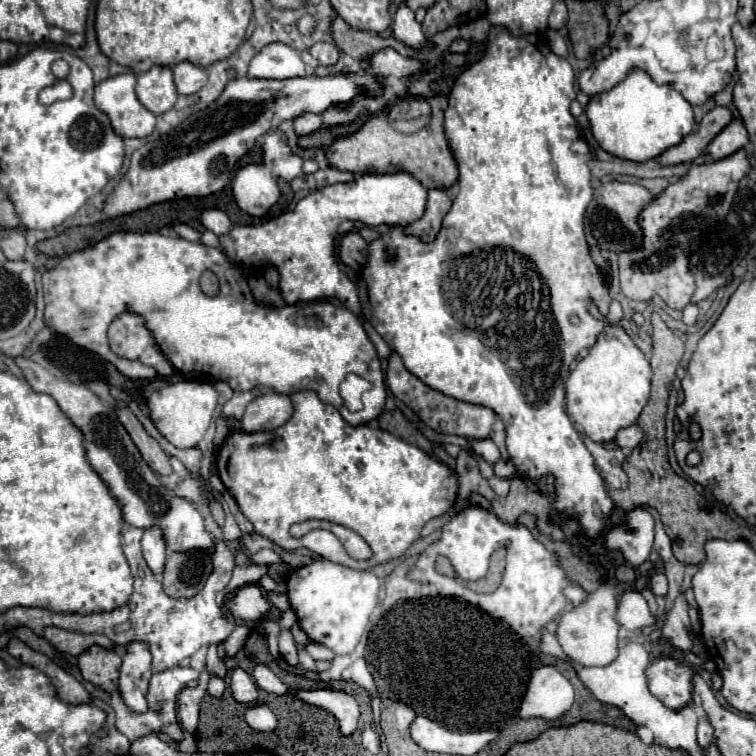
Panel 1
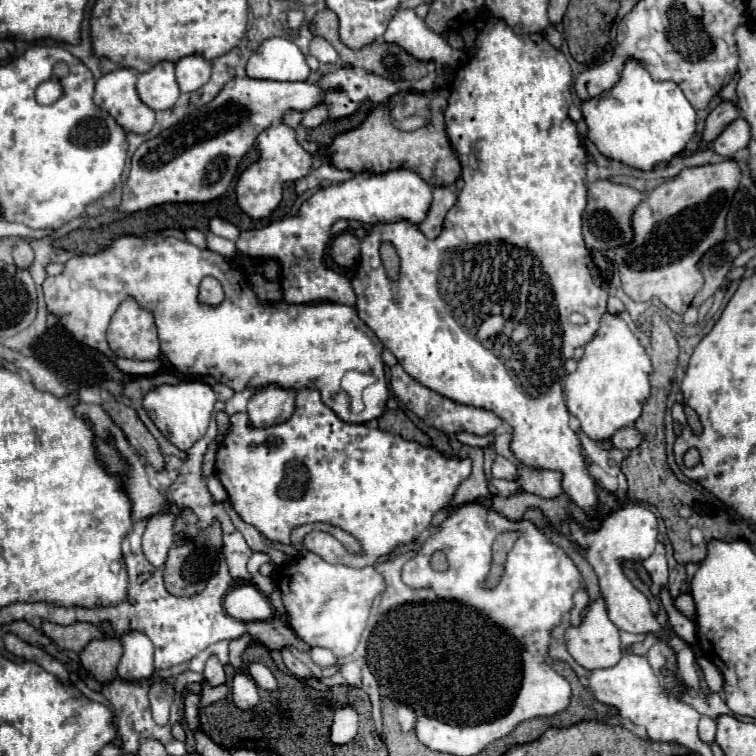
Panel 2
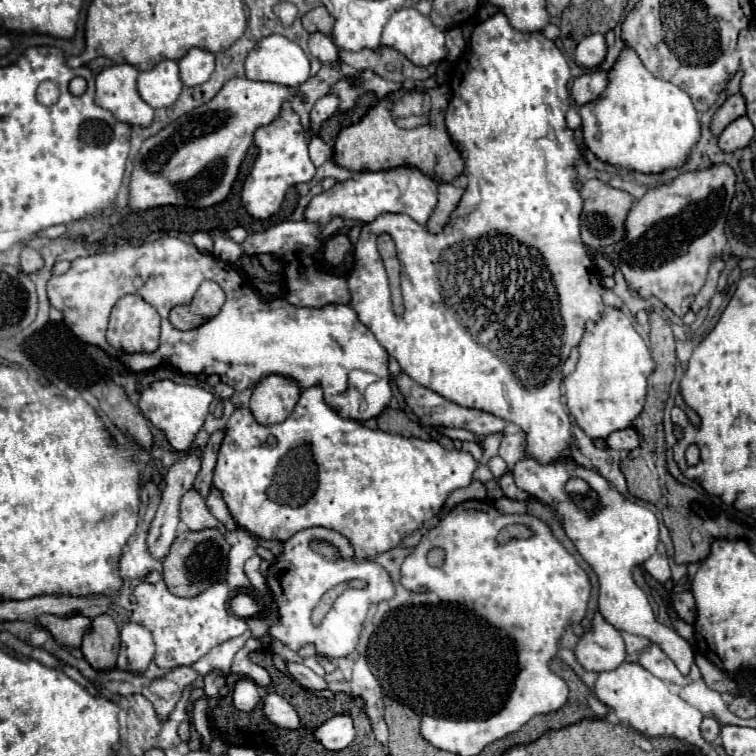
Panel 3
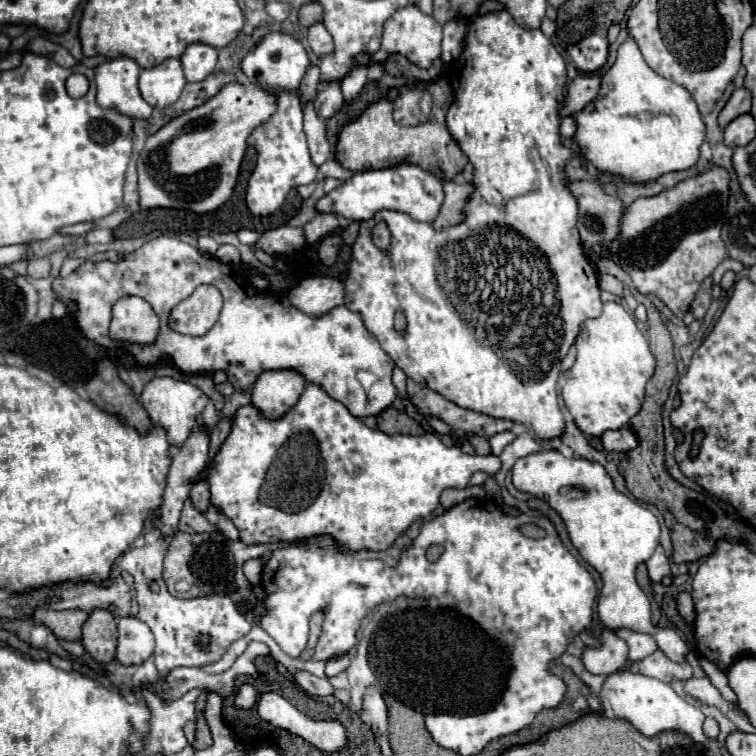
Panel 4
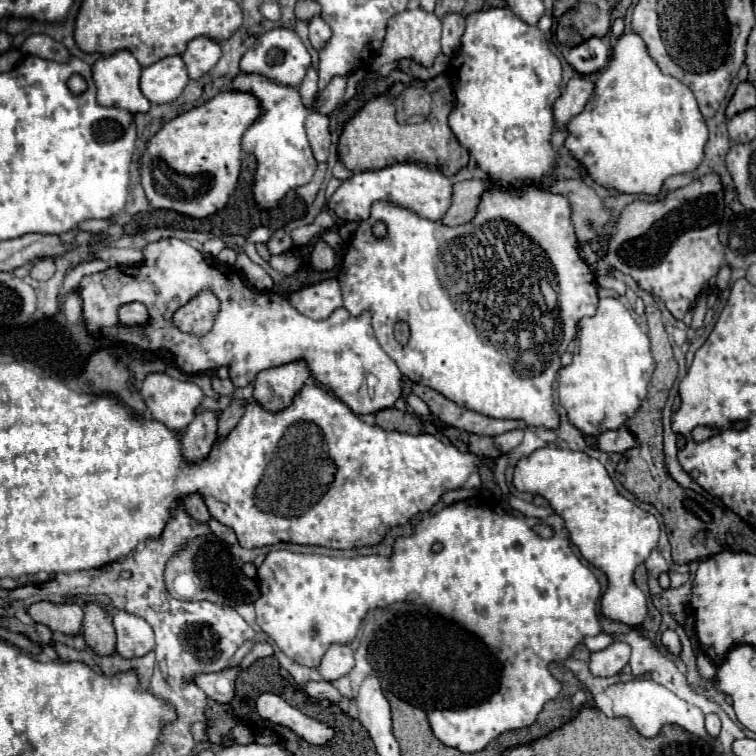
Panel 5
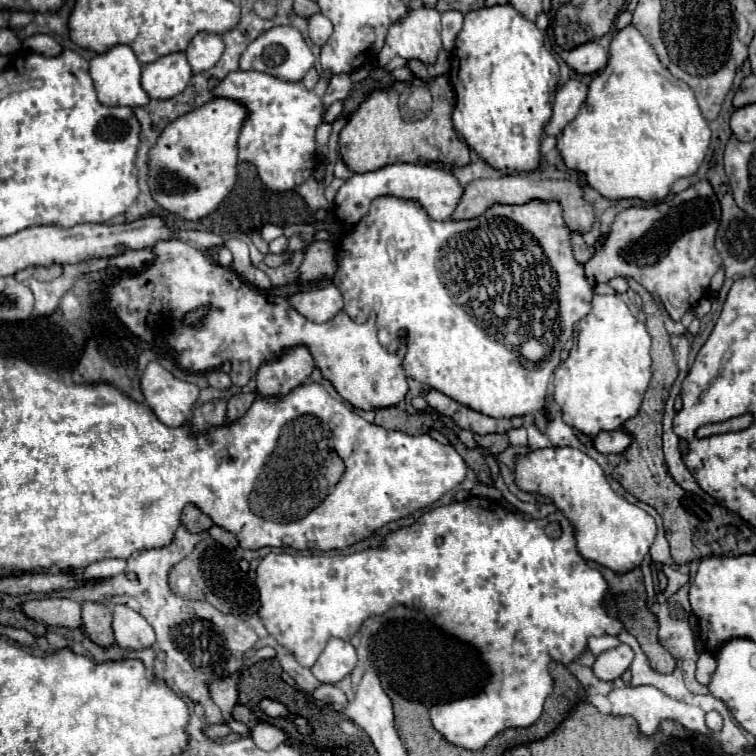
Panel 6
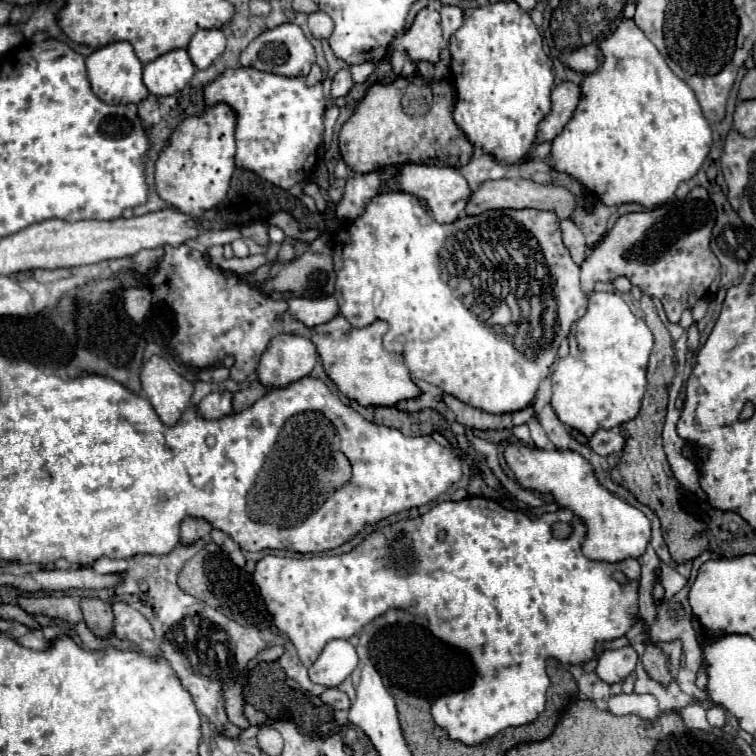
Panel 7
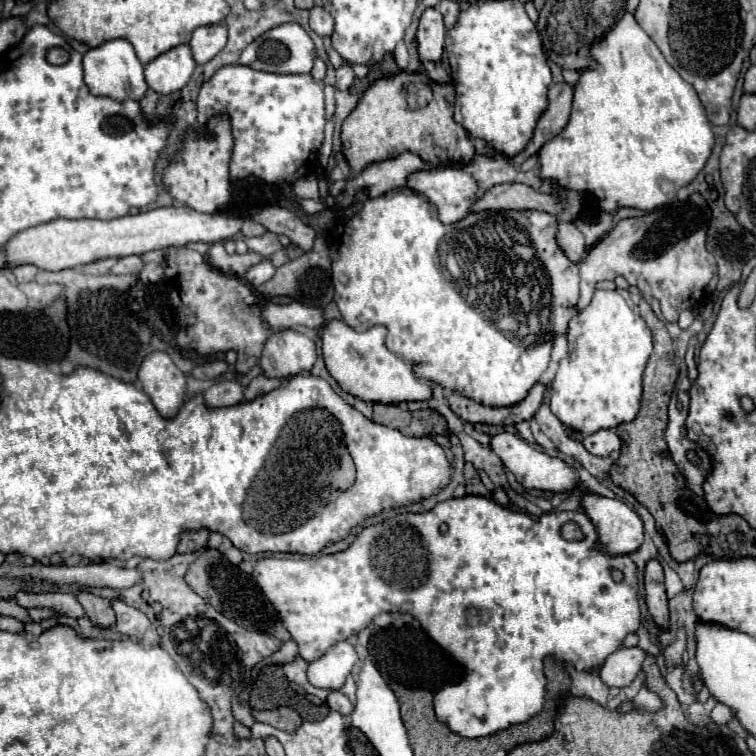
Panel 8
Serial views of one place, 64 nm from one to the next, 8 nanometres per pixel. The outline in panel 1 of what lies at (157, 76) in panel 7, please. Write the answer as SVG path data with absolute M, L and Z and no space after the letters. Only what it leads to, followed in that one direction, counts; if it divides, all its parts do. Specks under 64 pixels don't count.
M152 66L148 72L140 74L136 82L136 96L140 98L142 106L152 110L152 114L158 116L168 112L178 100L172 70L164 66Z

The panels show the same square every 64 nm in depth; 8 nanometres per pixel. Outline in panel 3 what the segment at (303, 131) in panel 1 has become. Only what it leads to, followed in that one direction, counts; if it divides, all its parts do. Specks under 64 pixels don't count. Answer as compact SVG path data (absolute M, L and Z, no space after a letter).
M332 94L322 96L322 98L314 104L314 108L312 108L312 112L310 112L310 124L312 124L312 126L320 126L324 120L328 120L328 118L336 112L336 108L338 108L338 98L336 98L336 96L332 96Z

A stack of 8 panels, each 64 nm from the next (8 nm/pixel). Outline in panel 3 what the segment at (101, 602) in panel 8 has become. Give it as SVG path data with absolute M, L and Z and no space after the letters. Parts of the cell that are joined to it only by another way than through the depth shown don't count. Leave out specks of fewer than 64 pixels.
M102 614L92 620L92 630L84 636L82 654L94 670L110 670L116 666L120 650L120 634L116 622Z

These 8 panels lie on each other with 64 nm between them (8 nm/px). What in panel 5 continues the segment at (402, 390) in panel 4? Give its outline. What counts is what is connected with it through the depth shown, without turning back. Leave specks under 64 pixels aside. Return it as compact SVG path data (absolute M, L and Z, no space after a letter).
M409 395L409 397L407 398L407 403L410 408L415 410L414 412L417 415L421 415L419 417L429 416L431 414L426 403L420 400L420 398L418 398L416 395Z

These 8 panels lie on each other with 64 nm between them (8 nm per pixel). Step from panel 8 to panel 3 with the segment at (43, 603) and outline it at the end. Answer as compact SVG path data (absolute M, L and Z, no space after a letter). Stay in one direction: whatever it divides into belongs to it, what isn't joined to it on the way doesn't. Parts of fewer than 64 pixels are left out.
M44 614L38 618L40 626L46 628L56 642L64 644L64 646L72 646L72 648L80 648L82 644L82 636L86 630L90 630L92 620L84 618L80 614L74 614L70 618L58 618L58 616L50 616Z

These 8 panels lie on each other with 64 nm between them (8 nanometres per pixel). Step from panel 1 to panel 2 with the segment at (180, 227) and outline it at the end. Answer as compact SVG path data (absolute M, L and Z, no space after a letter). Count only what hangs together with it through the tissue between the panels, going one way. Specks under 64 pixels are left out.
M190 228L190 230L184 230L184 236L186 236L186 240L188 240L188 242L192 242L194 246L206 248L206 236L204 236L204 232Z

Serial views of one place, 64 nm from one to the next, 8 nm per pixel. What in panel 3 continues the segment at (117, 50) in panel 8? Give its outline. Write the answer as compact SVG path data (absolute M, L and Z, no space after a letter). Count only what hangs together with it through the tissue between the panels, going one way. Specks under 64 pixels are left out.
M118 64L118 66L110 66L110 68L102 70L96 76L96 104L104 110L110 110L116 120L128 122L128 126L148 128L154 118L154 108L150 108L140 98L138 90L136 90L136 78L138 78L138 70L130 64Z

